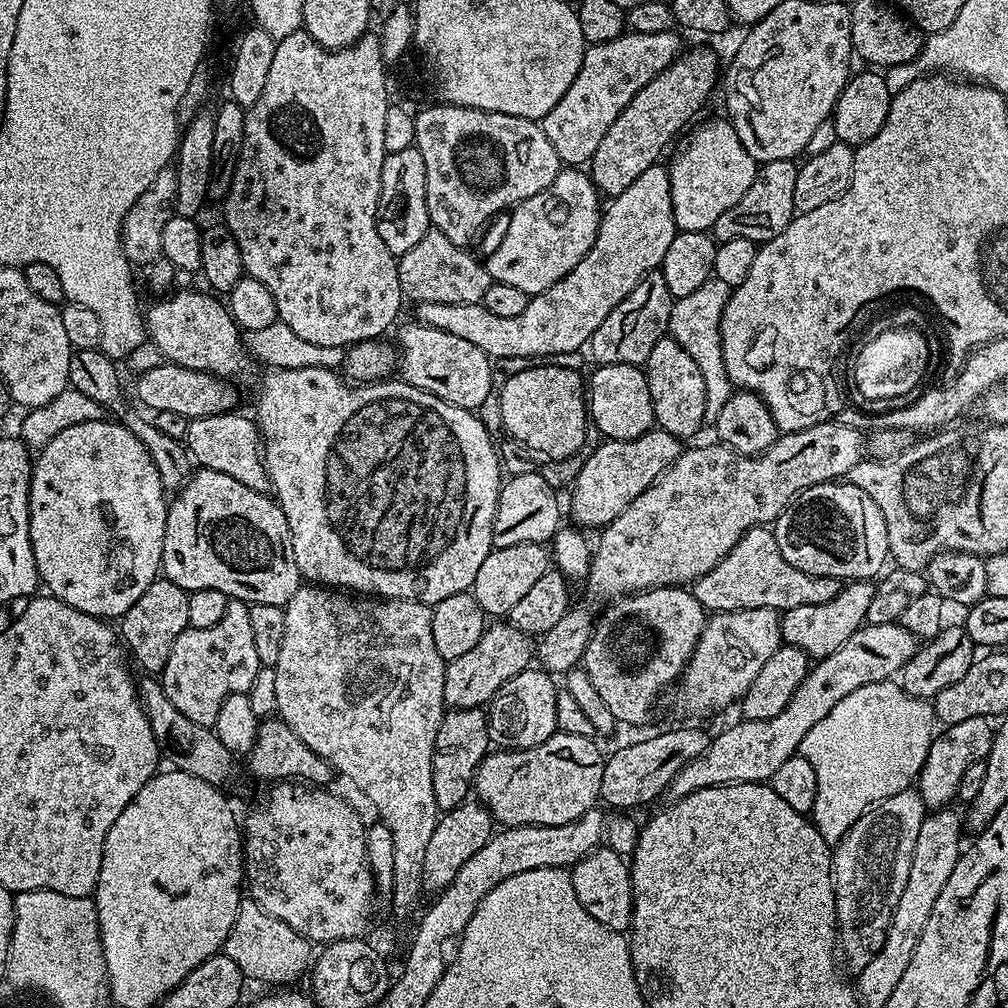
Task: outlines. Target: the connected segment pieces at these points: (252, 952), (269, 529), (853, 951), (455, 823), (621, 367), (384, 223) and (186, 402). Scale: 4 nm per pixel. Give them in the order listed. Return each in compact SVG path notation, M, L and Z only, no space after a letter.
M250 898L241 903L222 952L238 965L238 970L242 970L245 981L257 980L260 984L272 984L268 986L295 985L292 983L303 972L305 975L309 971L314 960L312 941L298 934L298 930L290 930L286 922L266 914L266 910L262 910Z
M197 467L188 480L185 481L183 487L171 497L168 504L168 513L166 514L166 530L164 531L164 545L162 546L160 562L163 579L182 586L188 593L194 590L222 590L222 594L226 594L234 600L241 600L246 605L283 606L302 586L302 577L298 566L294 562L290 526L286 522L286 514L282 514L280 505L276 503L271 495L258 490L250 490L250 486L242 486L242 482L238 482L238 478L230 478L230 474L218 474L218 470L210 470L209 468Z
M915 787L903 788L898 794L881 800L879 804L874 804L868 811L863 812L858 818L858 822L854 822L854 826L850 826L850 830L846 830L843 838L832 848L832 889L834 890L834 898L836 899L838 952L842 957L843 963L845 960L852 967L851 971L853 973L862 971L866 966L866 962L870 962L870 958L874 958L874 954L878 954L878 950L882 950L882 942L886 942L886 930L890 926L892 908L898 906L898 897L902 895L902 889L906 887L906 878L910 875L910 858L914 858L914 842L918 842L918 826L922 826L925 815L926 809L924 803Z
M465 802L459 804L457 808L447 809L437 819L434 826L434 834L430 837L430 843L426 846L426 858L422 862L422 882L424 883L423 891L425 893L438 894L446 886L450 886L450 882L454 882L454 874L458 874L458 870L462 870L462 866L466 866L466 862L470 858L474 858L474 854L478 854L478 850L482 850L482 846L486 846L486 842L494 835L494 821L488 809L479 802Z
M616 363L599 365L588 378L586 399L590 409L590 420L601 432L601 437L609 440L633 440L653 431L654 402L650 402L649 384L639 365Z
M417 148L387 153L382 162L380 197L376 211L376 225L386 250L394 257L402 257L426 235L430 227L426 206L426 162Z
M161 362L155 368L139 373L135 377L136 392L146 407L152 408L153 413L162 410L174 410L174 414L182 414L187 420L206 418L214 414L231 412L237 407L240 396L231 388L231 383L221 377L213 376L211 372L190 370L183 363L167 364Z

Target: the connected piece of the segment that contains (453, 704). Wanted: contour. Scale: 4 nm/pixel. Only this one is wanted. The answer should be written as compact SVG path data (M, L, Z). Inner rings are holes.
M492 622L485 627L478 643L459 658L444 665L444 703L449 709L478 708L487 705L494 694L514 674L529 667L534 660L534 640L507 622Z

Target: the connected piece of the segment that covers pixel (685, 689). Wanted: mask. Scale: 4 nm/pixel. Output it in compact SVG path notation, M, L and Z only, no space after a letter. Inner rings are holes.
M742 608L739 612L714 612L704 621L704 629L694 646L688 666L675 685L676 700L688 716L708 716L711 712L720 712L727 704L735 705L744 691L754 682L758 670L778 650L780 638L781 613L774 608Z

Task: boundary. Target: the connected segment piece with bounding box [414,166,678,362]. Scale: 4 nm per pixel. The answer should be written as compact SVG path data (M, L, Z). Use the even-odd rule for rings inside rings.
M657 166L646 170L646 174L638 174L637 180L630 185L630 190L622 190L622 194L611 197L607 201L600 217L598 234L594 238L594 246L566 274L563 280L554 282L545 292L539 292L537 296L529 299L526 310L514 318L498 318L498 314L490 314L483 303L463 304L462 306L450 306L450 302L426 302L415 305L415 319L427 328L446 330L446 334L455 334L458 338L466 338L473 346L478 346L489 358L500 360L527 361L534 355L566 354L567 351L581 351L591 341L594 330L606 322L606 314L642 282L642 278L648 272L659 269L662 258L666 258L666 250L670 242L674 242L678 229L674 222L674 206L670 198L670 178L668 169Z

